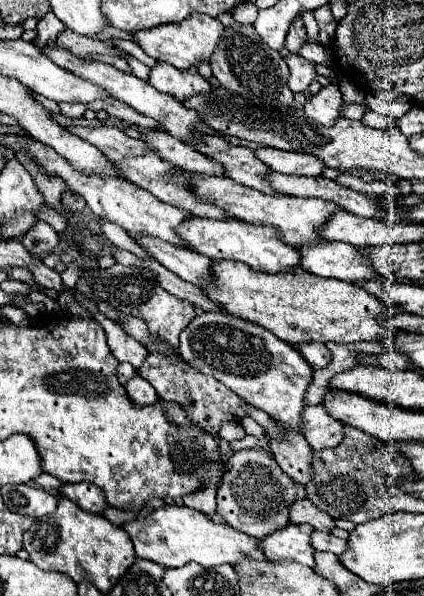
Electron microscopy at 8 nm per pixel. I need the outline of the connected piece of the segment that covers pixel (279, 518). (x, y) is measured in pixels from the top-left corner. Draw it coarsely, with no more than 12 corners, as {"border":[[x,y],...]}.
{"border":[[269,449],[235,451],[217,491],[227,525],[263,539],[305,497]]}

